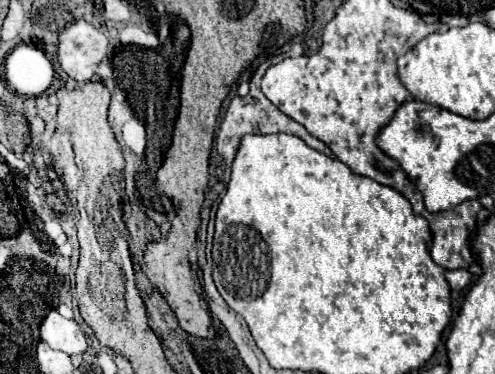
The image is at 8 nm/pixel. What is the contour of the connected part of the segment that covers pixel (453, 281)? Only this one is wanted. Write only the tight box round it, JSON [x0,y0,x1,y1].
[446,269,472,289]

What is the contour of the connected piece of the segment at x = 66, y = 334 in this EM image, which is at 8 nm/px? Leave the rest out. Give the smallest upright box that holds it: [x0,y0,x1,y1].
[40,309,88,357]

